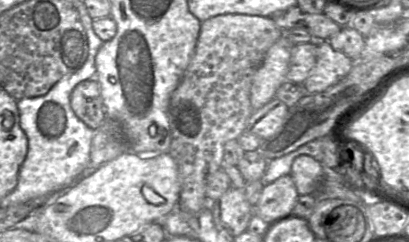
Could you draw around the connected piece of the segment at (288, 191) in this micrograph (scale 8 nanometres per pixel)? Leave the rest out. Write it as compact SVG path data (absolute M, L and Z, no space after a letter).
M290 174L266 183L254 208L254 214L269 223L292 217L298 192Z

